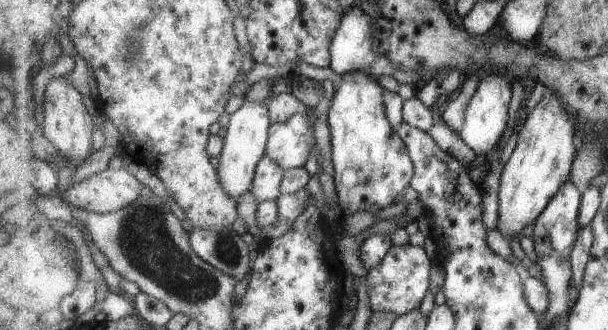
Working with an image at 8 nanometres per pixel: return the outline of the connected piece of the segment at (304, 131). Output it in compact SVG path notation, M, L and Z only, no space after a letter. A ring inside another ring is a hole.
M309 108L301 110L286 123L270 125L270 137L265 155L276 161L284 171L300 168L308 161L316 137L310 123Z

